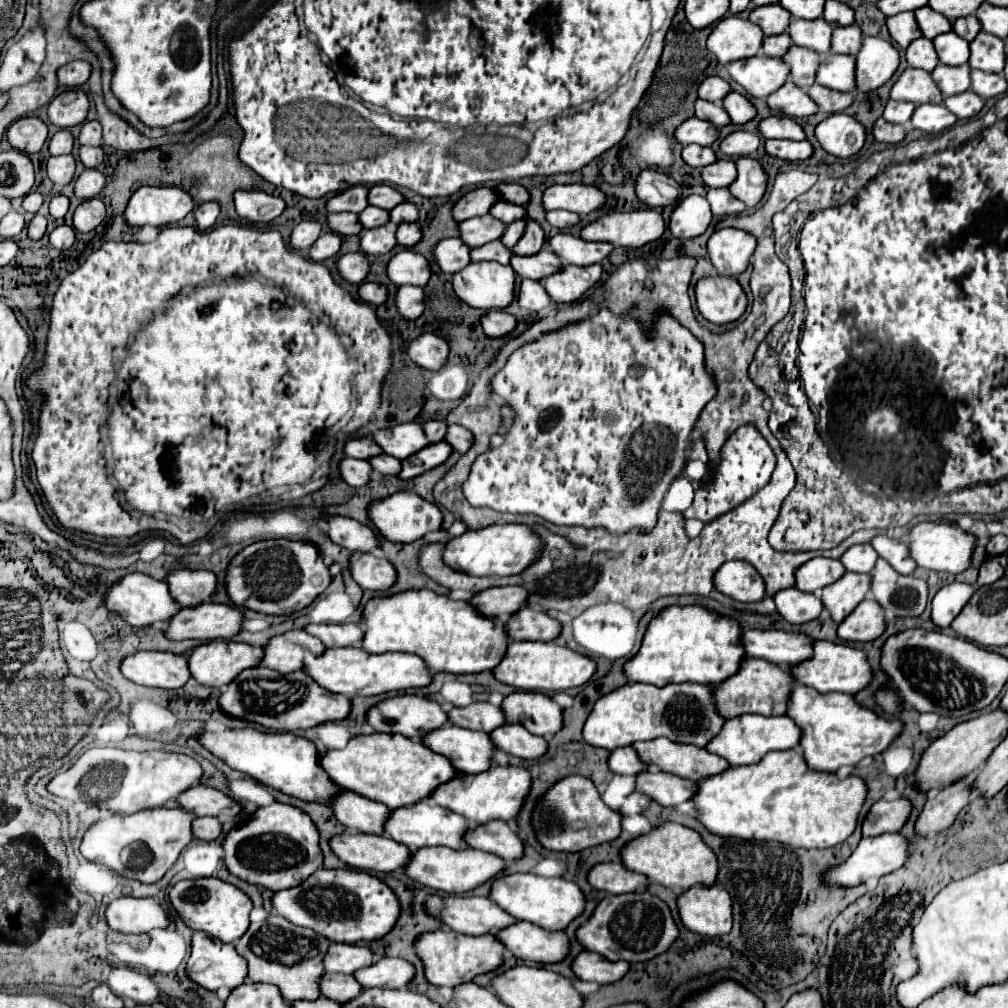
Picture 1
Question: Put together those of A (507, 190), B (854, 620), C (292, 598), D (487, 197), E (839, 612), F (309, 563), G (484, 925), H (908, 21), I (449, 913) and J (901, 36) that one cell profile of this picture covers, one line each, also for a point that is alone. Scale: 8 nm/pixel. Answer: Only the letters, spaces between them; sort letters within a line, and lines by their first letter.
A
B
C F
D
E
G I
H J

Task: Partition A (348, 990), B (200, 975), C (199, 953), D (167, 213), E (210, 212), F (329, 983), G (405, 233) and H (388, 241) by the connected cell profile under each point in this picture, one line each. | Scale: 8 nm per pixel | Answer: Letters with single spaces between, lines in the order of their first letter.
A F
B C
D
E
G
H

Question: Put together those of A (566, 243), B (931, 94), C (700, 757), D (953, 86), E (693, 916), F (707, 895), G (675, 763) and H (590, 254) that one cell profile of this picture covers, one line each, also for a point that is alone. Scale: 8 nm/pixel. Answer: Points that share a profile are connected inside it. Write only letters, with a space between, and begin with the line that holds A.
A H
B
C G
D
E F

